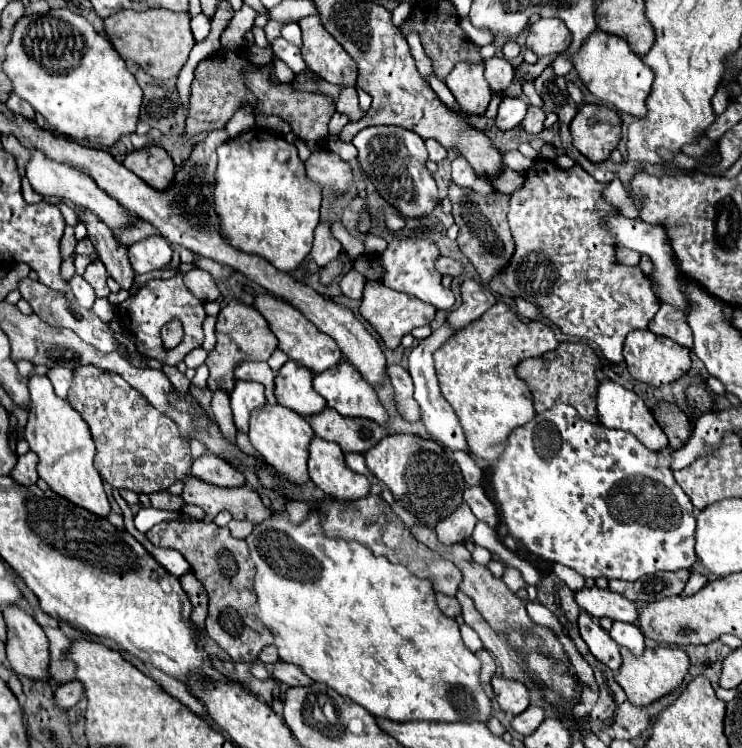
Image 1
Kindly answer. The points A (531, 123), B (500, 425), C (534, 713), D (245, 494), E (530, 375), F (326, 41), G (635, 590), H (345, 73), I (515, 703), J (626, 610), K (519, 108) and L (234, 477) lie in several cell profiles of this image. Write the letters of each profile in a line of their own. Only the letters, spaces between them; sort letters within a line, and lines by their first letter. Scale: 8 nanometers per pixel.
A
B
C
D
E
F H
G
I
J
K
L

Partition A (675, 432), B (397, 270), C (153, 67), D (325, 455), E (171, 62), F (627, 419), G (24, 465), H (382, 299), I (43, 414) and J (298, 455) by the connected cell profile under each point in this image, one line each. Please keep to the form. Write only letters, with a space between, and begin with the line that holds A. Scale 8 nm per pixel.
A
B
C E
D
F
G
H
I
J

